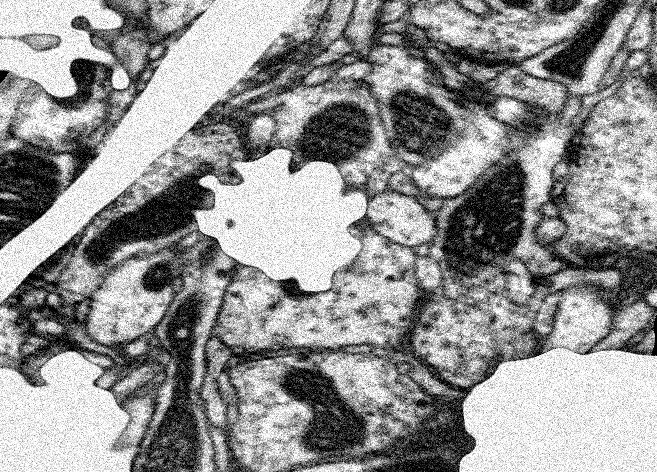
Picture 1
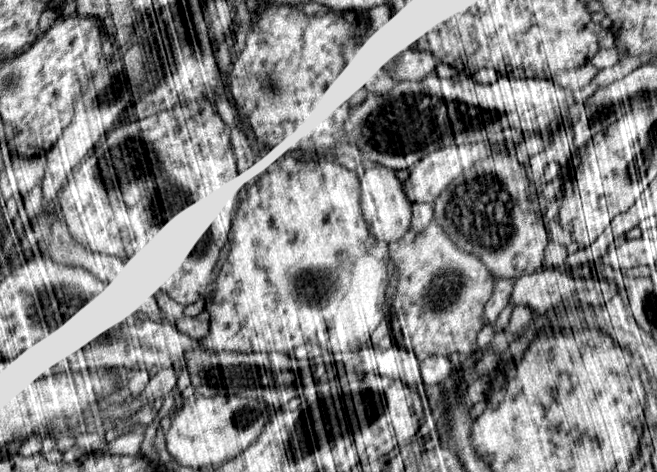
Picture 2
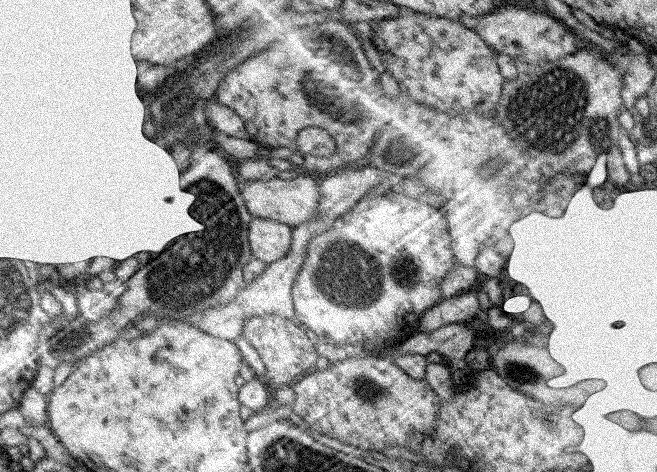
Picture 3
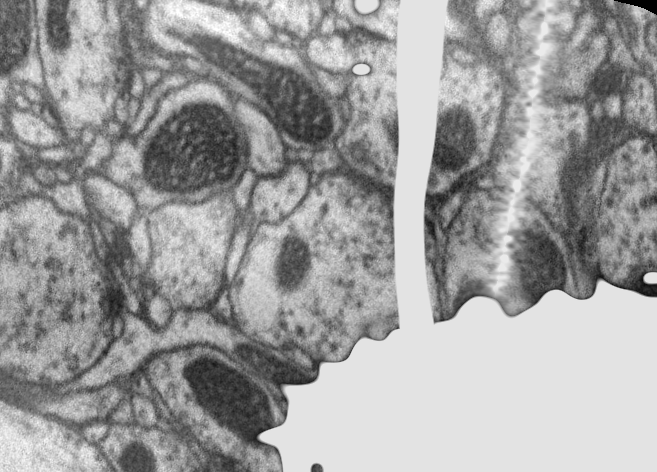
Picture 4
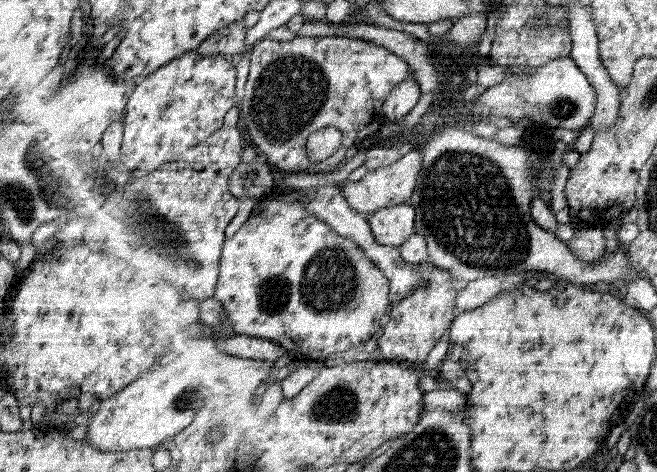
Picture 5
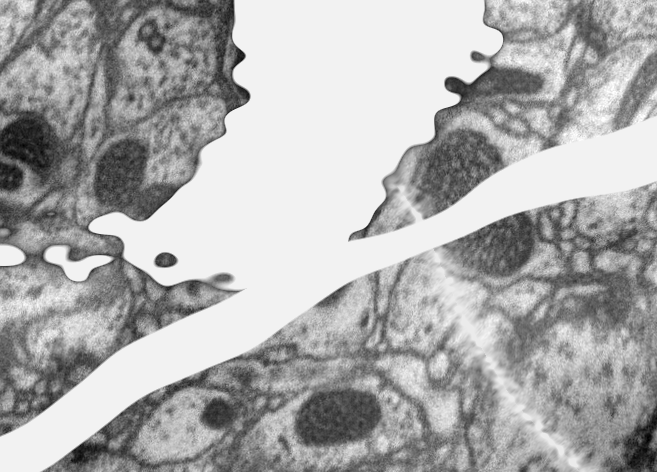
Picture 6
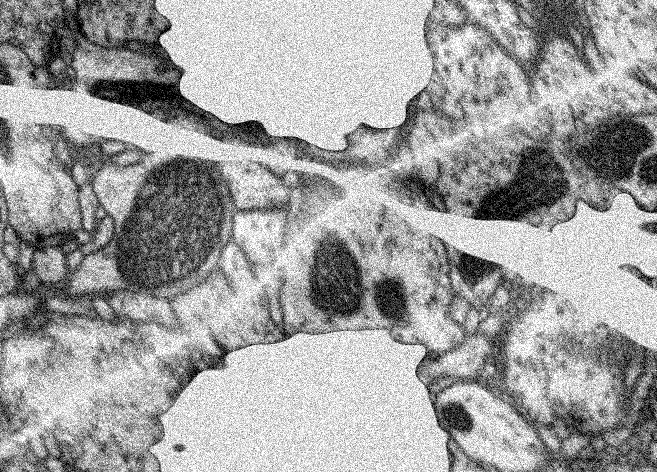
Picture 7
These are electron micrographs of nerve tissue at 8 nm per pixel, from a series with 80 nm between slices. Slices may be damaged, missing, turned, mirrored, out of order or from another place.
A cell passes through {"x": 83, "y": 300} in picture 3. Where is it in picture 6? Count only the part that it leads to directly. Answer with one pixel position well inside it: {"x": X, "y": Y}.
{"x": 617, "y": 262}

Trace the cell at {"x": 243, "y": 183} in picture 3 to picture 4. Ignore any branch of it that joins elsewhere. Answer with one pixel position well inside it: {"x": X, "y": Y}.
{"x": 268, "y": 157}

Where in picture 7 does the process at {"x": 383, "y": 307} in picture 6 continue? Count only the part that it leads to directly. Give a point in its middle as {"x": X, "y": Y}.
{"x": 240, "y": 272}

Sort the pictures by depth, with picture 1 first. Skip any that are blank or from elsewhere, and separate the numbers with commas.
1, 2, 4, 6, 7, 5, 3

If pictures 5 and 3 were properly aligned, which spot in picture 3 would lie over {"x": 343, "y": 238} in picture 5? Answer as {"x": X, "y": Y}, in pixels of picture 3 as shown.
{"x": 324, "y": 238}

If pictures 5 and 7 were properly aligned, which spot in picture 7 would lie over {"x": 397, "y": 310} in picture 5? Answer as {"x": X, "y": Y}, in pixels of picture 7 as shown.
{"x": 267, "y": 318}

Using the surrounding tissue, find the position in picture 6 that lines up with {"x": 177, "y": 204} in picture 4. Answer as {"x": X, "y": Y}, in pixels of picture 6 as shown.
{"x": 473, "y": 275}

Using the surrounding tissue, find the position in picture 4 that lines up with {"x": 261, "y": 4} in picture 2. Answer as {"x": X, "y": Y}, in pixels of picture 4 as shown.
{"x": 499, "y": 72}

